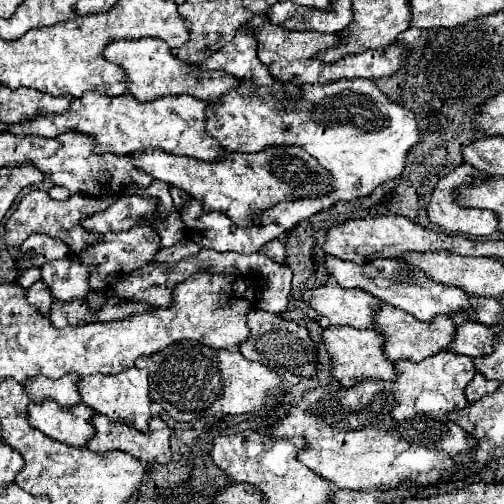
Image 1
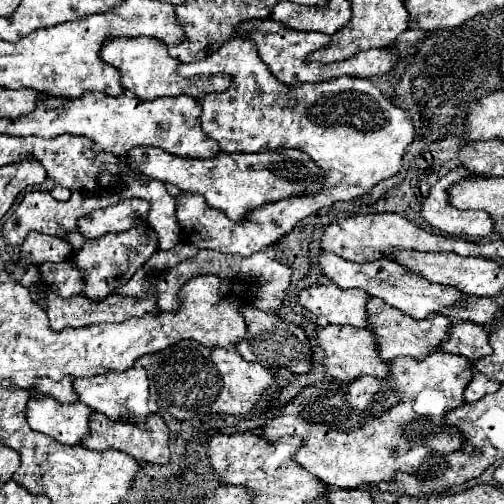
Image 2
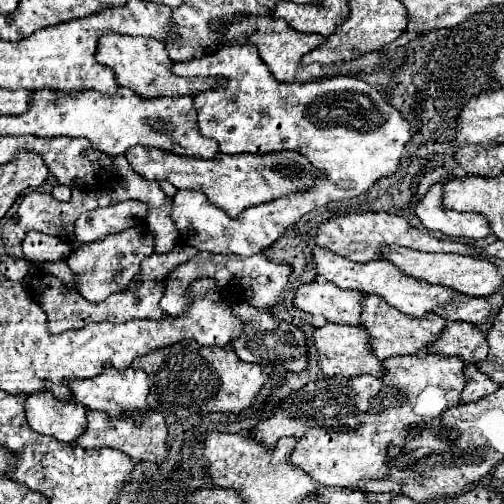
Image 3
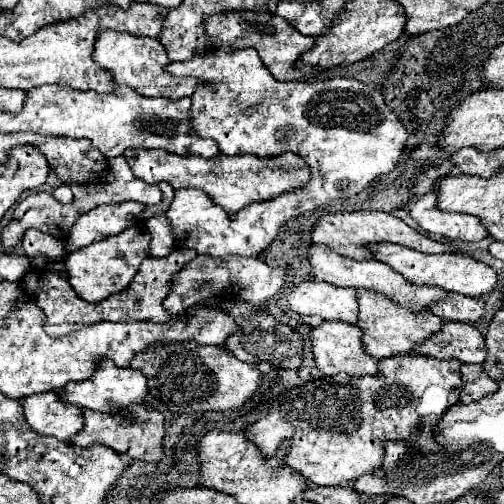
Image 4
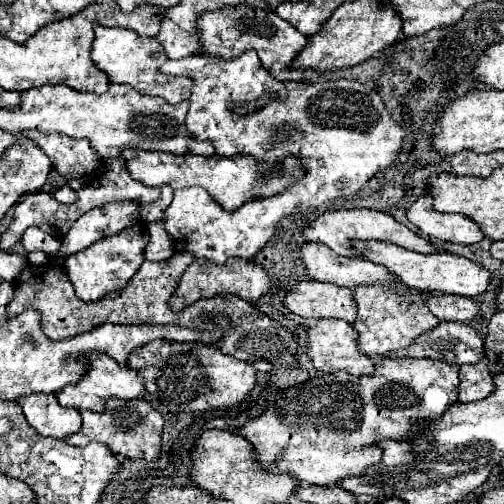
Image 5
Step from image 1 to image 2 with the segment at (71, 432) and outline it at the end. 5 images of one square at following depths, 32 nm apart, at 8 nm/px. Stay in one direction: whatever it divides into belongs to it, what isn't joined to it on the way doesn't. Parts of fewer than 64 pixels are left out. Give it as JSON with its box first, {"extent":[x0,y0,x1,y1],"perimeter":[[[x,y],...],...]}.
{"extent":[26,396,90,446],"perimeter":[[[32,396],[26,404],[26,418],[32,430],[74,446],[88,434],[90,408],[86,404],[60,404],[52,396]]]}

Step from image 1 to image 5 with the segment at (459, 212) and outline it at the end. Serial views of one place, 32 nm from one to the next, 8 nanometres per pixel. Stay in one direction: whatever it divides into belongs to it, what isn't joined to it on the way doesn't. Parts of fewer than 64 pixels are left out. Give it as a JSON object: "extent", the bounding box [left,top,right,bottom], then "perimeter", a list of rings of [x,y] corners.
{"extent":[406,196,484,244],"perimeter":[[[428,196],[418,198],[408,210],[406,218],[420,228],[428,238],[438,238],[442,242],[454,244],[476,244],[484,238],[480,228],[462,214],[440,214],[432,210],[432,200]]]}

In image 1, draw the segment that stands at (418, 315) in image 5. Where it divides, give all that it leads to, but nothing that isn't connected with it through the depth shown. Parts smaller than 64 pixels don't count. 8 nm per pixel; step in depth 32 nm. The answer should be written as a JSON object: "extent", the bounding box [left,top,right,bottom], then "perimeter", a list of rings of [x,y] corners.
{"extent":[374,302,456,362],"perimeter":[[[384,302],[378,304],[378,310],[374,312],[374,322],[376,322],[376,332],[384,336],[384,342],[386,342],[384,358],[388,358],[390,362],[396,362],[400,358],[406,358],[412,362],[422,362],[424,358],[444,350],[452,342],[452,336],[456,330],[450,316],[438,316],[432,322],[422,322],[422,320],[416,320],[414,316],[410,316],[394,306],[388,306]]]}

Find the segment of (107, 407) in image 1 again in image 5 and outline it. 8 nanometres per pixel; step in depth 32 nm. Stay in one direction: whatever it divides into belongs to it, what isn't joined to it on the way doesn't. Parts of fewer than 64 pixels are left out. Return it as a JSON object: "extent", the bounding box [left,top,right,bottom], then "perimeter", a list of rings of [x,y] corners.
{"extent":[54,352,144,412],"perimeter":[[[94,352],[94,354],[86,354],[86,364],[88,370],[82,376],[82,380],[78,380],[76,384],[68,384],[62,390],[54,392],[56,400],[62,406],[68,408],[78,408],[78,410],[92,410],[92,412],[104,412],[104,404],[110,396],[116,396],[120,400],[134,400],[140,398],[144,394],[144,384],[142,378],[130,370],[128,366],[118,366],[116,360],[112,360],[110,356],[102,354],[102,352]]]}

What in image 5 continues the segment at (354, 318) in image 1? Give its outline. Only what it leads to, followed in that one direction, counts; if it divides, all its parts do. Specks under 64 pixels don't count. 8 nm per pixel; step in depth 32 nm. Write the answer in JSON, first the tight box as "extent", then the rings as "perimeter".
{"extent":[282,280,356,324],"perimeter":[[[316,280],[296,282],[284,294],[282,304],[288,312],[304,318],[342,318],[350,324],[356,318],[356,302],[350,288]]]}

